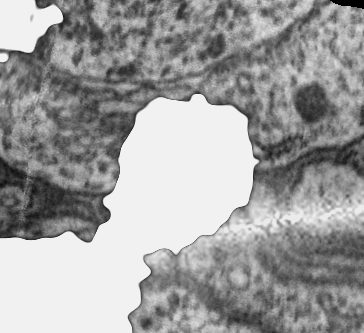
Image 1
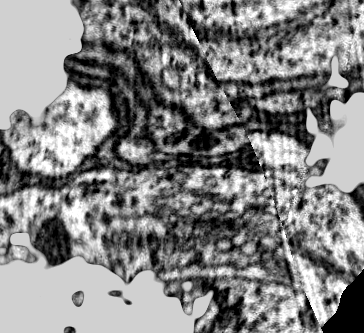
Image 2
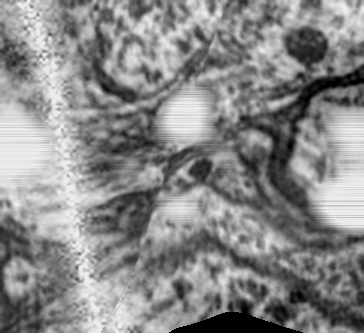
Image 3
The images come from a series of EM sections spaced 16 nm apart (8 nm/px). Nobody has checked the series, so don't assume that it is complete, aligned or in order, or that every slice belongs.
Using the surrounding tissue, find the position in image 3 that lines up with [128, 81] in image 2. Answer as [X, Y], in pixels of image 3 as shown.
[297, 218]

